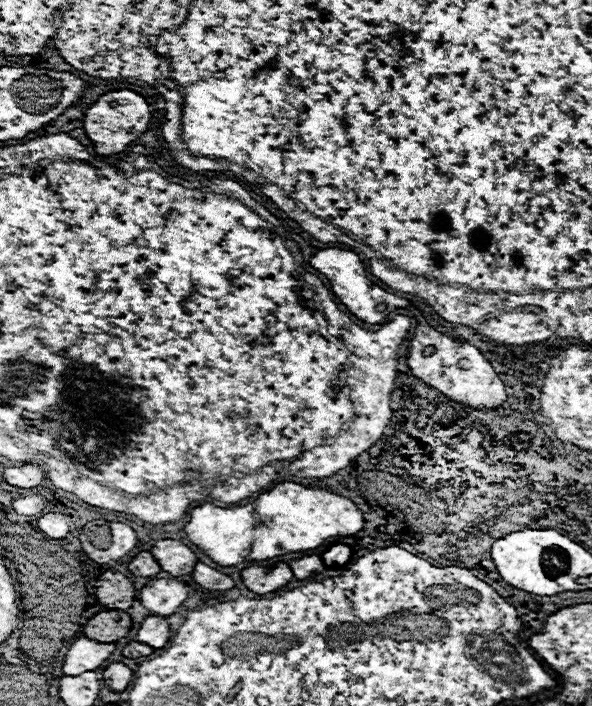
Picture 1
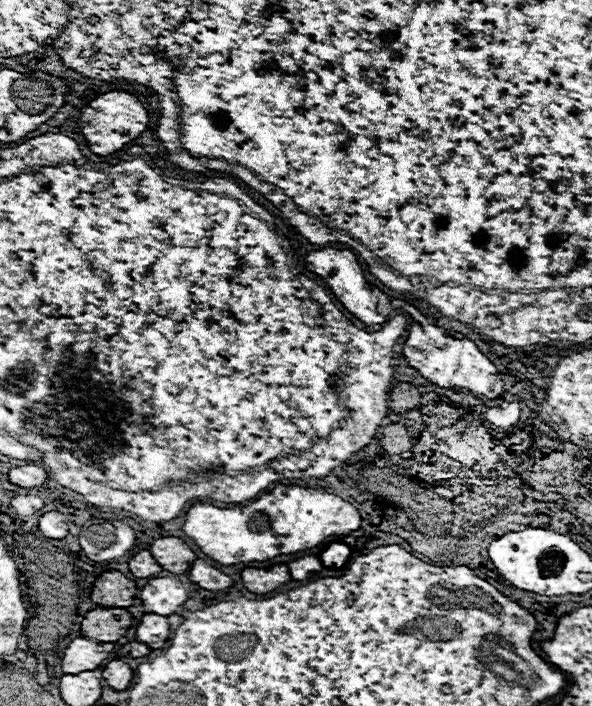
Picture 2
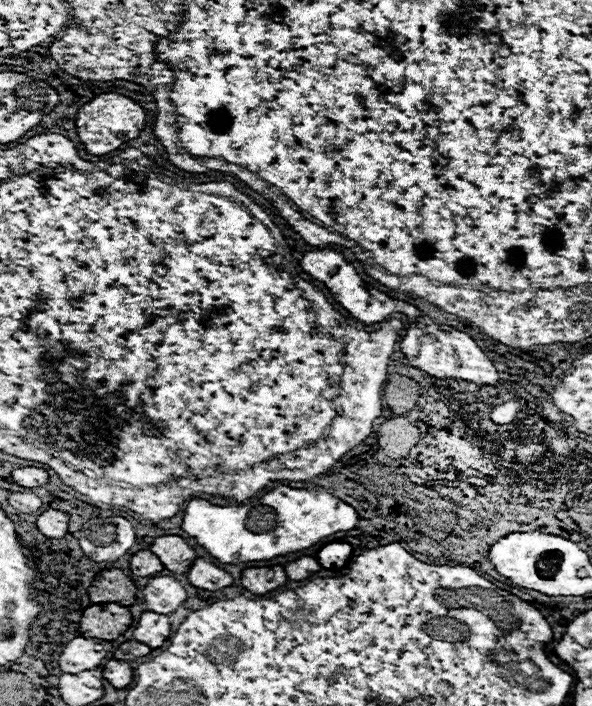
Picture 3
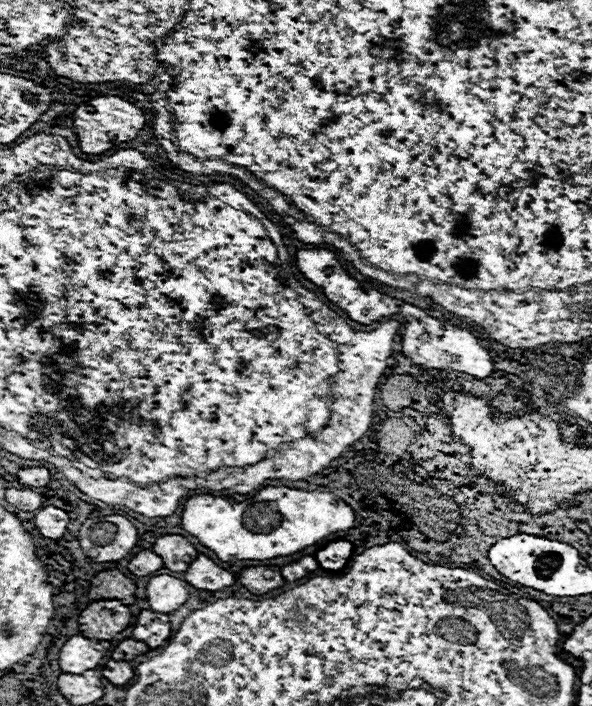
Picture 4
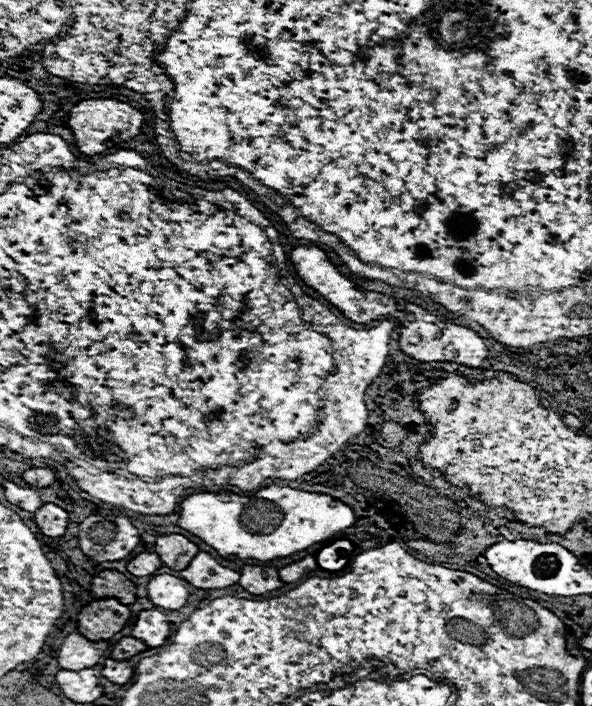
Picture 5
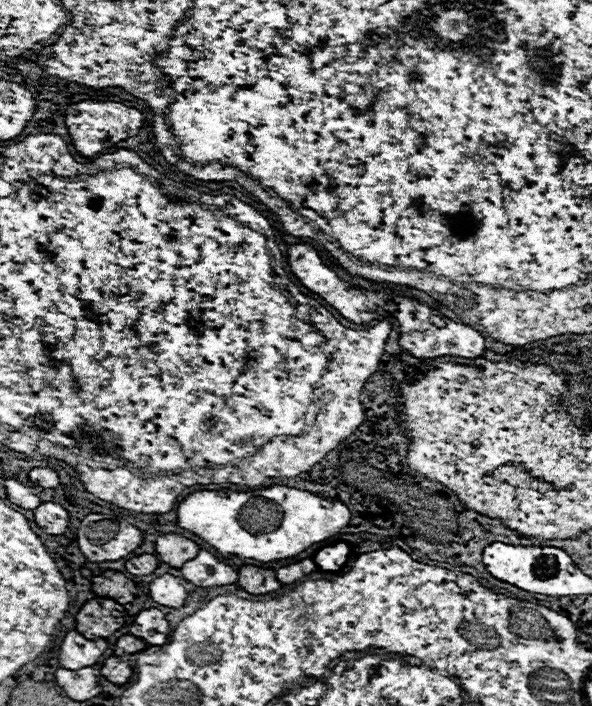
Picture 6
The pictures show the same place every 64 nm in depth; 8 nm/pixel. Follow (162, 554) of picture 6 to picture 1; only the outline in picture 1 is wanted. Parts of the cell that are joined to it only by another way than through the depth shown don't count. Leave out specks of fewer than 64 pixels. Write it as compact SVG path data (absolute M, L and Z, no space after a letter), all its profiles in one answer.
M158 540L150 552L156 556L156 562L162 566L162 570L172 576L190 574L198 562L194 552L180 540Z

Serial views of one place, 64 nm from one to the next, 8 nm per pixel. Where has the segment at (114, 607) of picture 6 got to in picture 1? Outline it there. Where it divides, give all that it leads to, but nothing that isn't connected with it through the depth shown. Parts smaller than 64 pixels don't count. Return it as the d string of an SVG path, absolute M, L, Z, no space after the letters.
M104 610L104 612L94 614L86 622L84 634L86 638L92 638L96 642L118 642L120 638L126 638L130 628L132 628L130 614L116 612L116 610Z

